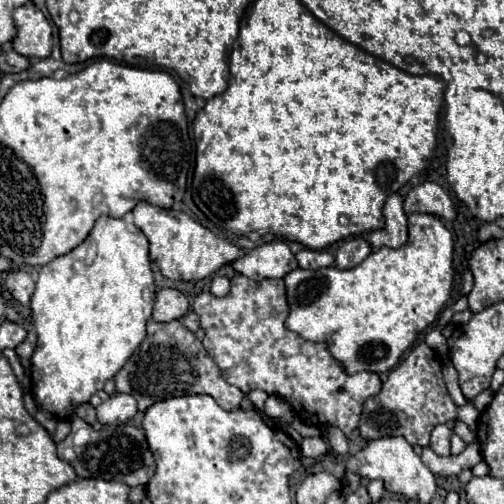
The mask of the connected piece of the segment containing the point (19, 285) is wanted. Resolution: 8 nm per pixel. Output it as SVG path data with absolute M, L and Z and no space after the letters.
M24 270L8 272L4 286L12 294L12 298L18 300L22 306L30 304L30 298L34 294L34 280L28 272L24 272Z

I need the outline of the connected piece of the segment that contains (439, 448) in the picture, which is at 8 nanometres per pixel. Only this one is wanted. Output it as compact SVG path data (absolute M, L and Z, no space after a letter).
M438 424L432 430L430 448L440 456L450 456L450 436L452 436L452 430L446 424Z

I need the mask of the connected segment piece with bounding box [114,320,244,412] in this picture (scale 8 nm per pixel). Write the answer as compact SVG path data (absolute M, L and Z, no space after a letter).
M150 320L148 334L140 344L138 354L124 364L124 368L114 376L114 382L116 392L130 394L138 400L140 412L148 410L152 404L160 400L182 394L208 394L224 410L240 408L244 400L244 394L222 378L220 368L216 368L214 360L208 356L202 342L196 340L196 336L180 320L172 320L168 324L158 324Z

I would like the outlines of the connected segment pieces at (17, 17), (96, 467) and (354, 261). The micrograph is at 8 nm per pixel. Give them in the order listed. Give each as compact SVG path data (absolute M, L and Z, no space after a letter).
M26 2L24 6L14 10L14 24L16 36L12 40L12 50L30 58L48 58L52 50L52 26L46 16L32 4Z
M134 424L122 426L104 426L102 430L90 428L90 438L84 446L74 446L76 458L72 466L80 478L104 478L124 482L128 486L146 486L150 478L156 474L156 460L150 452L146 434L142 428Z
M360 236L344 240L336 252L336 266L338 268L358 266L370 252L372 252L372 246Z

